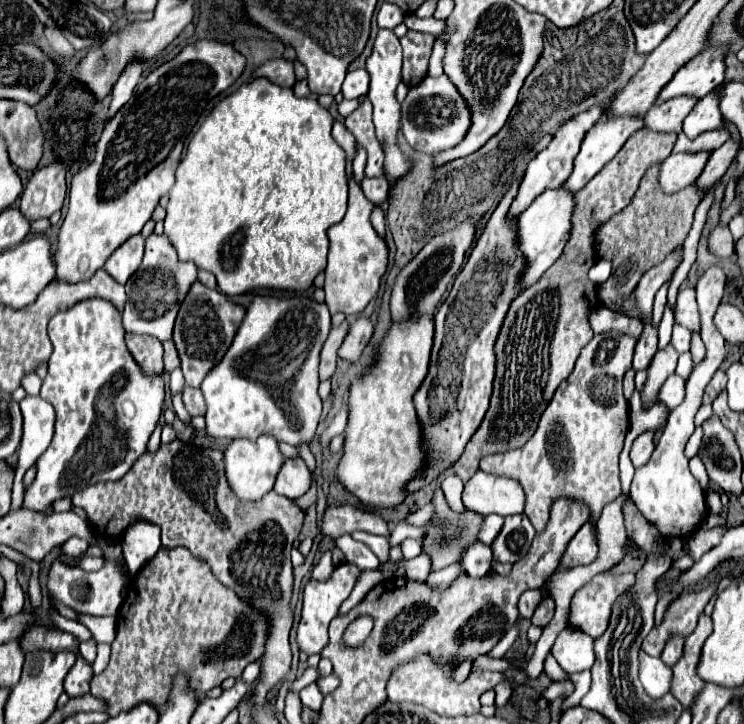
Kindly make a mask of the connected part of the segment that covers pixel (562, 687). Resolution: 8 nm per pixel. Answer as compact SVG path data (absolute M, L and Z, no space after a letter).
M553 682L545 692L543 692L543 698L547 698L547 700L555 700L557 696L561 696L561 694L565 694L565 692L573 692L573 686L569 684L569 682Z

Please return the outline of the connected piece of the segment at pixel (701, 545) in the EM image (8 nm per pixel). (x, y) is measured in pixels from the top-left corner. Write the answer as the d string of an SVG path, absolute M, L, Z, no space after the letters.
M719 526L719 528L713 528L713 530L697 530L695 536L691 536L687 540L687 546L689 546L689 556L693 558L693 562L697 562L705 552L709 552L713 546L719 544L721 536L725 534L727 526Z

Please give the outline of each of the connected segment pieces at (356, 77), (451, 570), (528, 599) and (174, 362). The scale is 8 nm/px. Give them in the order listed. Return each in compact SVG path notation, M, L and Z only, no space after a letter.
M351 70L343 82L343 96L347 100L365 96L369 92L369 74L367 70Z
M451 564L439 572L433 572L429 574L427 578L427 584L433 584L433 586L439 586L439 588L445 588L445 584L453 582L453 578L457 578L457 572L461 572L461 566L459 564Z
M531 589L525 591L519 598L518 609L522 618L530 619L542 600L540 589Z
M173 340L169 342L163 342L163 350L165 350L165 372L171 372L175 368L179 368L179 356L177 356L177 350L175 350L175 344Z

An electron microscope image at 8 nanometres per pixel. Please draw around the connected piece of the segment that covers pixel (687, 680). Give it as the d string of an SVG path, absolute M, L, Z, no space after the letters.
M701 616L695 632L687 636L685 650L679 662L671 668L673 670L673 682L671 682L671 694L683 704L683 708L691 708L697 694L705 688L705 682L697 676L697 664L701 658L701 648L705 640L713 632L713 622L709 616Z

